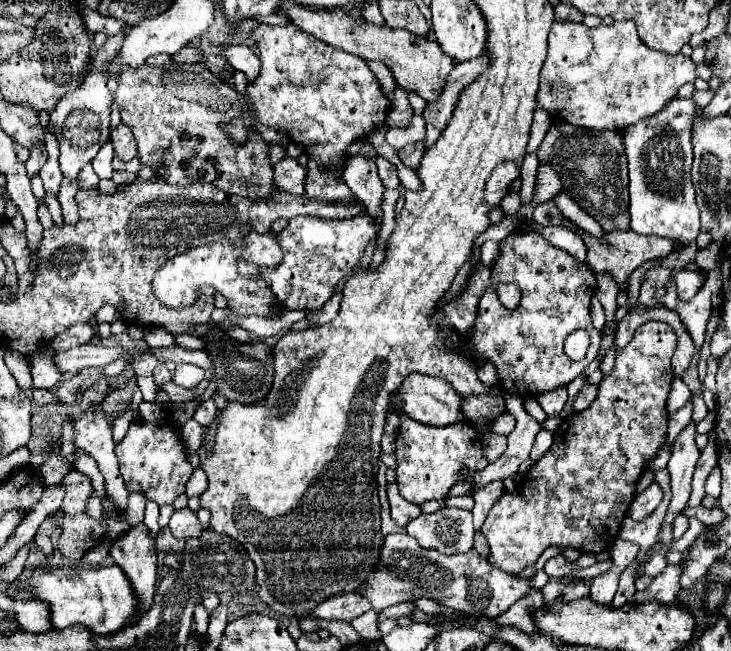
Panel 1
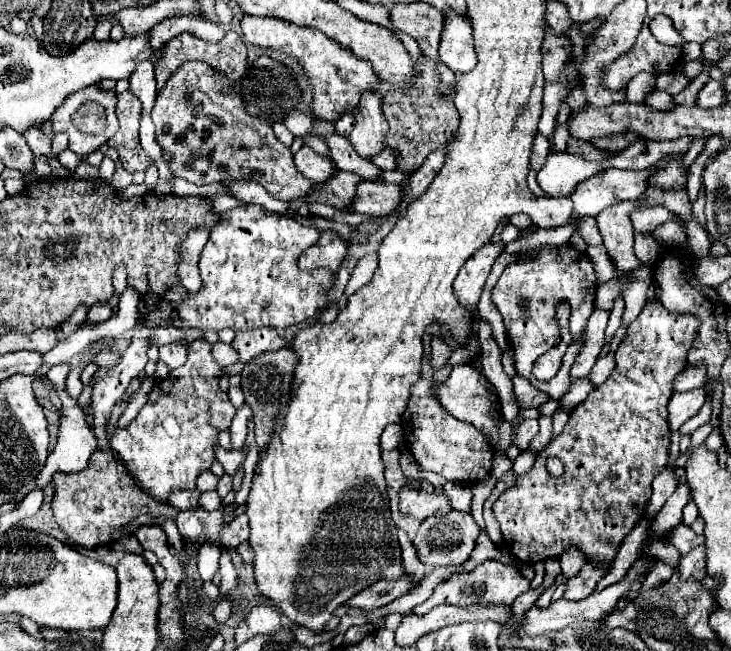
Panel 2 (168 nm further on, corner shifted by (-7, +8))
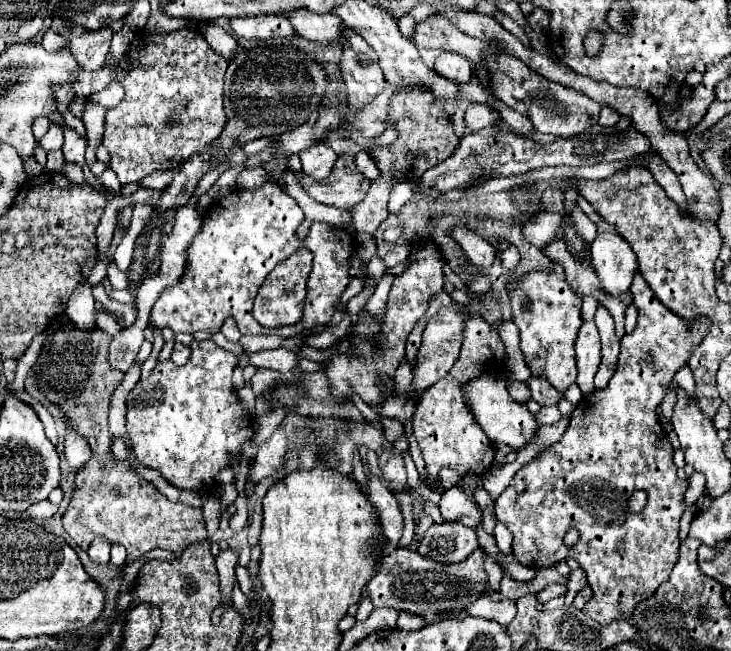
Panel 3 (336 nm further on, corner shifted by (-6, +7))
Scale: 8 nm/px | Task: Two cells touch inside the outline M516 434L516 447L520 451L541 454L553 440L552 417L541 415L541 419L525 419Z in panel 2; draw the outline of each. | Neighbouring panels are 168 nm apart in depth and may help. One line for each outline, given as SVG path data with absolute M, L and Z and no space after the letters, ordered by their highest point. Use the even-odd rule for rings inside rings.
M541 415L541 419L538 419L538 422L540 425L539 432L529 442L528 448L526 448L526 451L532 451L536 455L541 454L554 437L552 417Z
M525 419L524 422L521 423L516 434L516 447L518 447L520 451L526 451L529 442L538 434L539 428L538 419Z

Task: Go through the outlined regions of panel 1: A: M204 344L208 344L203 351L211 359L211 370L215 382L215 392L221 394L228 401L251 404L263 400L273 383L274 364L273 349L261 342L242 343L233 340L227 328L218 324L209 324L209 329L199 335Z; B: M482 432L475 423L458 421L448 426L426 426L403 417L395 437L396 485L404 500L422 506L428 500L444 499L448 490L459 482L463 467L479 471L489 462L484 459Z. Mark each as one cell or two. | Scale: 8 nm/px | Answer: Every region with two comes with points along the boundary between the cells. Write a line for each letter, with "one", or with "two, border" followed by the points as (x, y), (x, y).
A: one
B: one

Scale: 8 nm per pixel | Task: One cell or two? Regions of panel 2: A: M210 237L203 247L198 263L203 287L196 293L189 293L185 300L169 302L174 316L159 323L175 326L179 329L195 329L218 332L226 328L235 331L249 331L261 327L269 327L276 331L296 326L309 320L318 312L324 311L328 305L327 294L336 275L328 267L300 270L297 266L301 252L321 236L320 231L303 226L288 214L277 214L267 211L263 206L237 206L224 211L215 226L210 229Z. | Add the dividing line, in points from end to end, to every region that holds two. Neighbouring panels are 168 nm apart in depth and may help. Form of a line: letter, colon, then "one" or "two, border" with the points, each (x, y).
A: one

